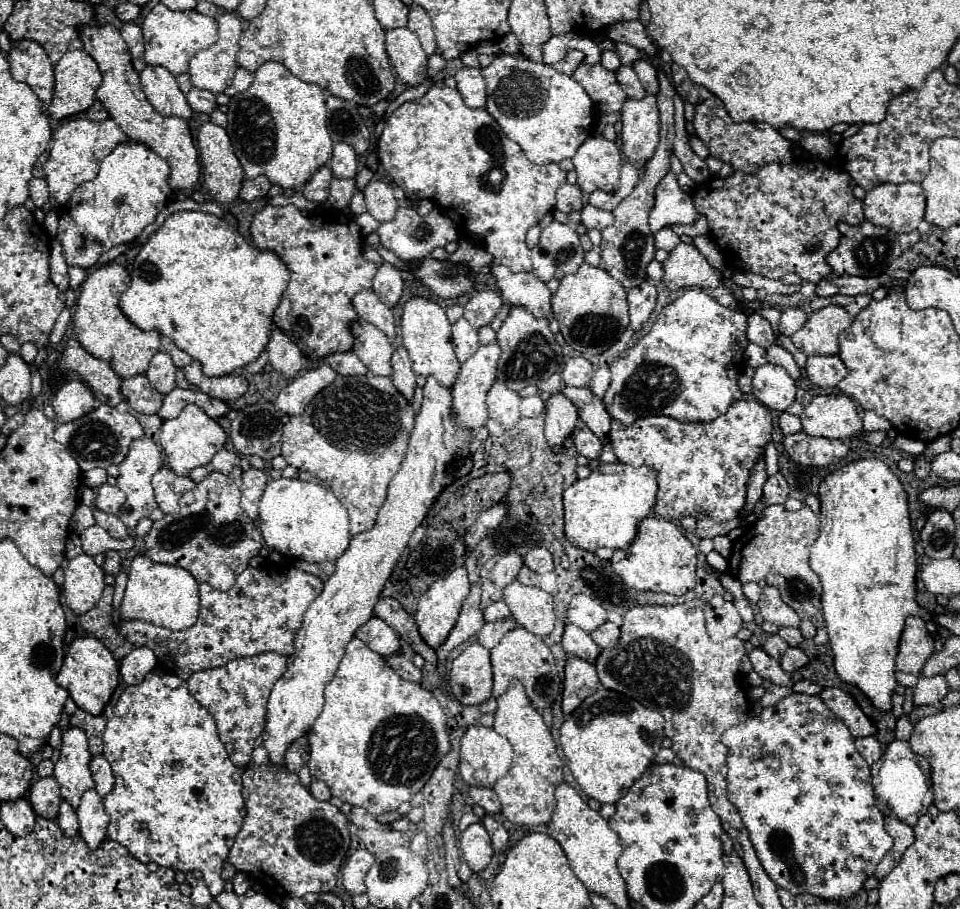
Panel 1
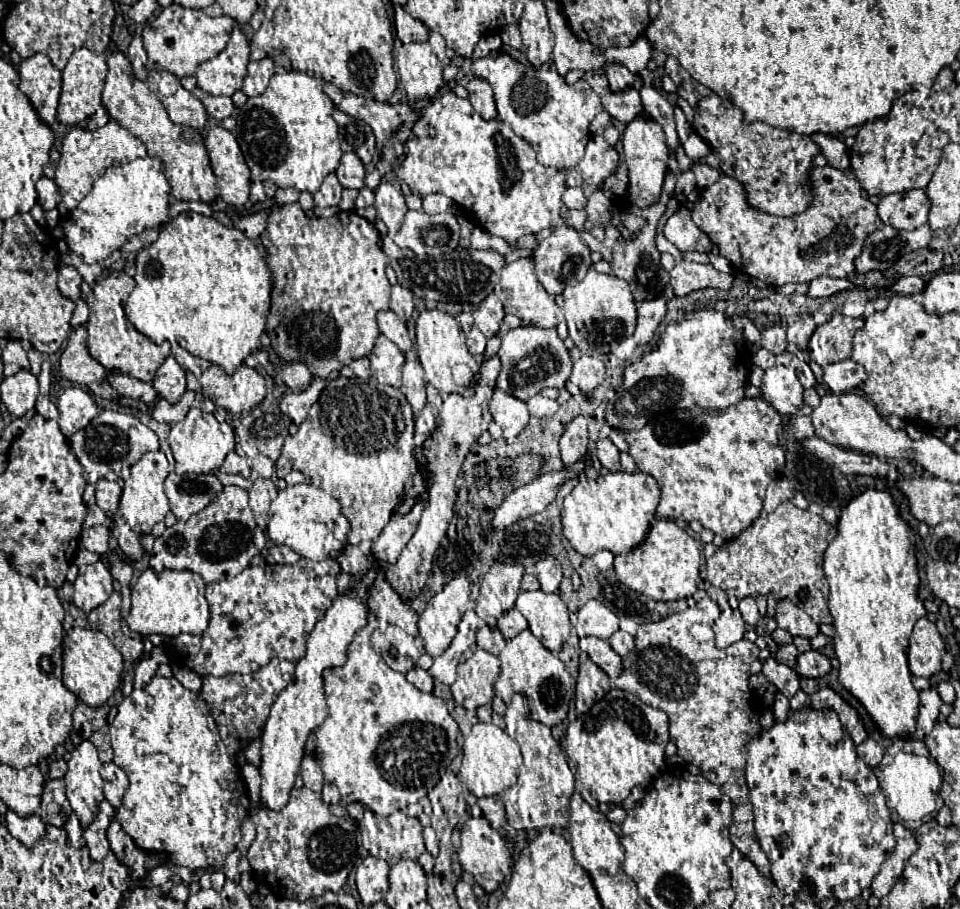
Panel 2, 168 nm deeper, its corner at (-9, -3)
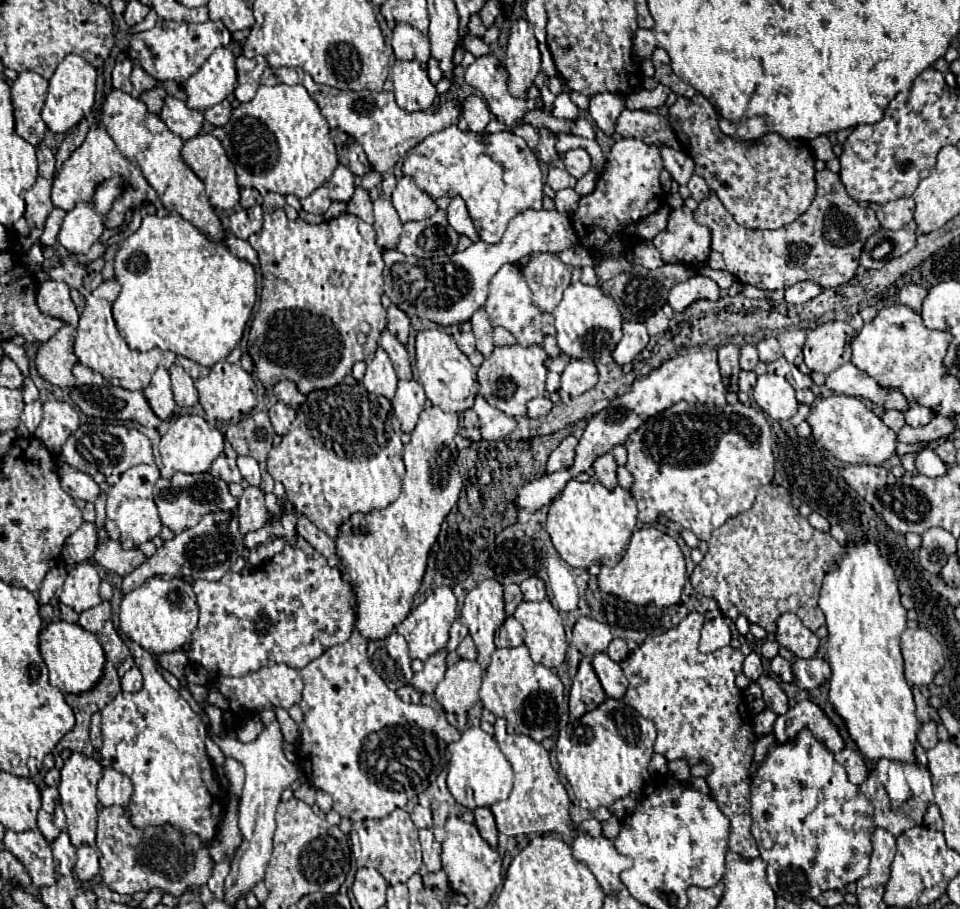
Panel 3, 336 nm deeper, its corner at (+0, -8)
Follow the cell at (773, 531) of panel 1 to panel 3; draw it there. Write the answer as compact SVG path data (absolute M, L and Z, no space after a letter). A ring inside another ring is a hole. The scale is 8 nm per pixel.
M766 485L758 491L750 511L740 513L734 519L728 519L722 527L718 527L712 533L708 541L708 551L702 563L690 575L690 583L700 595L716 599L720 609L730 619L746 615L750 623L758 623L768 633L772 633L778 615L790 611L796 613L810 631L816 631L824 625L824 615L818 609L818 591L822 587L822 577L824 573L836 567L840 555L842 555L842 545L834 541L830 533L814 529L808 523L808 519L804 519L798 513L798 509L790 505L790 493L786 489L778 485Z

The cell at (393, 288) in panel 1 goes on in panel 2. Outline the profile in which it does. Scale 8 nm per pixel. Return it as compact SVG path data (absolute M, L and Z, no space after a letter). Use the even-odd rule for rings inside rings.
M393 286L393 290L391 290L391 306L389 308L399 316L401 322L407 322L411 318L413 302L415 302L415 298L413 298L413 294L409 290L405 290L401 286Z

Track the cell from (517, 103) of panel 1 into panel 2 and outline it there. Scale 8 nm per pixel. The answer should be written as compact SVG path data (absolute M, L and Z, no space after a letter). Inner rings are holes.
M507 54L487 56L473 62L473 74L493 88L499 118L511 126L511 130L527 140L537 152L537 162L559 170L575 168L583 158L585 144L589 140L589 122L603 110L599 96L585 80L565 84L555 70L537 70L523 66Z

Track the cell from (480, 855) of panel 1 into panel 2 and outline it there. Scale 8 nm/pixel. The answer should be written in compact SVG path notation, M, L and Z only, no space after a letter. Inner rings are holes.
M483 816L469 818L461 824L461 846L457 850L457 856L459 856L461 868L465 872L469 872L485 892L495 892L499 888L499 884L505 880L505 872L509 872L509 864L511 864L511 850L507 848L501 834L497 830L493 830Z

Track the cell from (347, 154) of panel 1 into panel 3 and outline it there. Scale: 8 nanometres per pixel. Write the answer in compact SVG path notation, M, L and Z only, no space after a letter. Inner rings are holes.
M338 165L332 173L332 179L326 183L330 189L330 199L332 201L350 201L354 195L354 175L346 165Z

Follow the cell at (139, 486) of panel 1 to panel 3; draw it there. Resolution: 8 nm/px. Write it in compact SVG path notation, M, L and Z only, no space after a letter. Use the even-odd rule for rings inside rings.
M154 463L152 465L138 465L138 467L132 467L130 471L126 471L120 477L120 481L112 487L112 491L108 493L106 533L110 539L120 541L124 549L138 547L138 545L150 541L152 537L160 535L162 523L160 523L158 509L156 509L154 497L152 497L152 489L154 489L154 483L158 481L158 477L160 477L160 471Z

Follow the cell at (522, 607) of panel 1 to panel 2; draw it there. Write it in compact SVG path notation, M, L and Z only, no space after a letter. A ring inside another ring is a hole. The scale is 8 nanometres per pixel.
M541 590L521 592L517 596L515 608L527 618L531 634L549 652L559 654L563 644L569 640L571 632L567 606L559 598L559 594L557 592L543 594Z

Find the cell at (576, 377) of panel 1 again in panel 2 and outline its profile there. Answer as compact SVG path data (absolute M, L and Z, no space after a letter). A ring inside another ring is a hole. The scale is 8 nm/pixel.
M581 356L573 364L573 372L569 378L581 392L591 392L605 380L605 364L593 356Z

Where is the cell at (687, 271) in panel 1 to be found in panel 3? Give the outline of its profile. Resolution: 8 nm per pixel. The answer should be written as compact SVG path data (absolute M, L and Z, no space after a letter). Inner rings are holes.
M692 275L690 279L676 283L668 295L668 303L674 311L684 311L692 301L698 301L698 299L718 301L720 287L704 275Z

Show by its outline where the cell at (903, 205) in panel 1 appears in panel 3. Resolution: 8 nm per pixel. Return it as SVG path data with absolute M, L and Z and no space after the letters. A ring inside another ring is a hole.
M902 197L902 199L890 201L876 211L876 217L878 217L878 221L884 229L898 231L906 223L912 221L912 217L914 217L914 199L912 197Z

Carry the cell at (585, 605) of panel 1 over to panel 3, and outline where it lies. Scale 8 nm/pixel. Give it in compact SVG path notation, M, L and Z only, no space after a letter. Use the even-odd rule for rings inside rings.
M580 617L572 633L574 633L574 645L582 655L594 655L606 651L608 643L614 639L610 627L592 617Z

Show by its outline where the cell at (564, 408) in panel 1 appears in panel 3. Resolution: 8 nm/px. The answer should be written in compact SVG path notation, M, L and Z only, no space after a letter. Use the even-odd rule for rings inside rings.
M568 435L548 457L548 465L546 465L546 473L554 473L558 469L566 469L572 465L574 461L574 449L578 445L578 439L574 435Z

